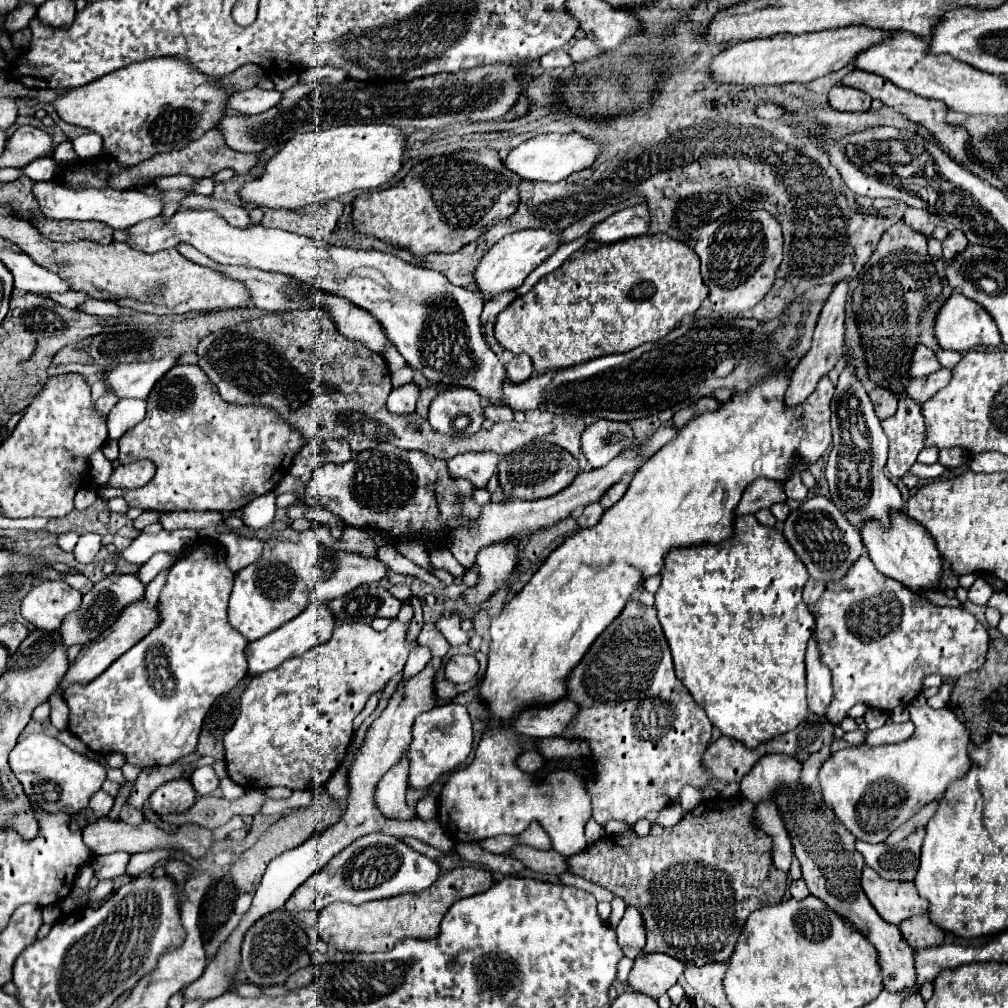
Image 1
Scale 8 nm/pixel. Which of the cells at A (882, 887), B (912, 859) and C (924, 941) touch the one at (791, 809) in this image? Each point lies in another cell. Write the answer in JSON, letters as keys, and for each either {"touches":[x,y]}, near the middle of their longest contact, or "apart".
{"A":{"touches":[870,902]},"B":{"touches":[860,853]},"C":{"touches":[904,939]}}

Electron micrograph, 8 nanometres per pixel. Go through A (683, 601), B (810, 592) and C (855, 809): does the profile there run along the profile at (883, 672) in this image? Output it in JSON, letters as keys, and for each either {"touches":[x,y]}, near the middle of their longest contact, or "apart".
{"A":{"touches":[814,619]},"B":{"touches":[819,597]},"C":{"touches":[914,698]}}

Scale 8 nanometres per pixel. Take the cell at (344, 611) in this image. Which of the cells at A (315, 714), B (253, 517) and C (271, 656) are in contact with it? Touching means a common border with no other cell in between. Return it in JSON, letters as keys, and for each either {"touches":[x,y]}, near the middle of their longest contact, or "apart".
{"A":{"touches":[353,623]},"B":"apart","C":{"touches":[332,613]}}

